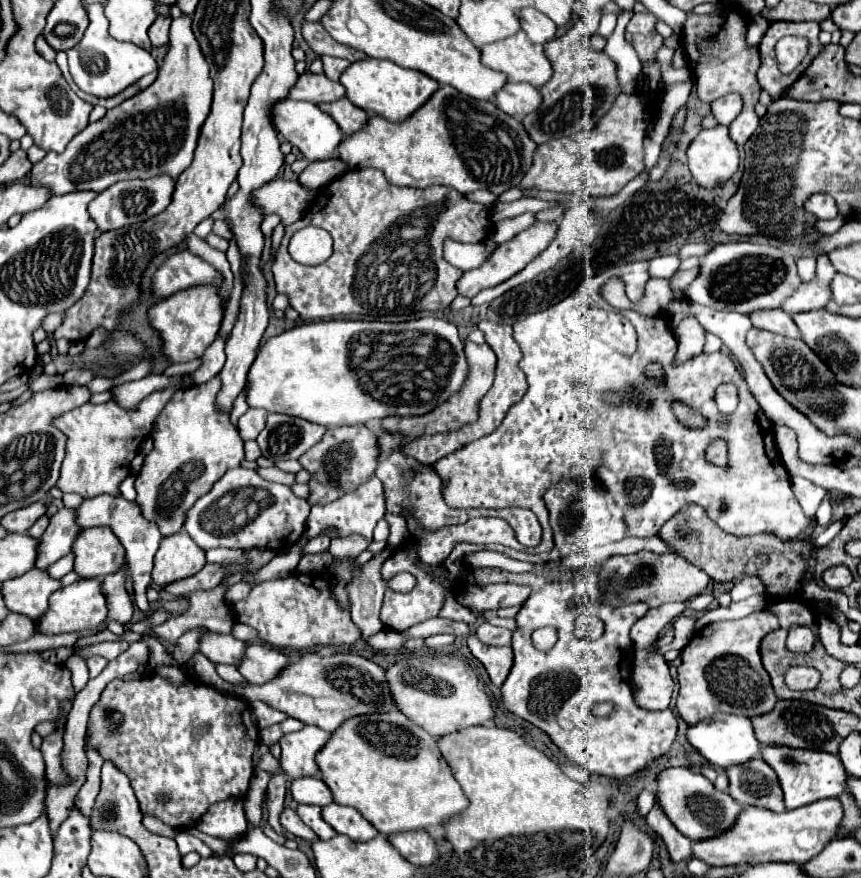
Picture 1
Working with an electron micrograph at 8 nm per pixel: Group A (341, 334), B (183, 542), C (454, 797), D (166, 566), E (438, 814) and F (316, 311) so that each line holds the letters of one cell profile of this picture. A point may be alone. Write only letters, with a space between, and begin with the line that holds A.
A
B D
C E
F

